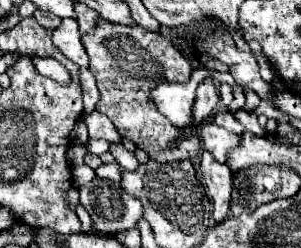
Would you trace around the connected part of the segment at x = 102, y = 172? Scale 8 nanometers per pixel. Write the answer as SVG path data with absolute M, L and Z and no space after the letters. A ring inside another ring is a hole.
M116 162L102 164L96 170L96 175L102 179L108 179L119 183L122 178L122 166L118 166Z

